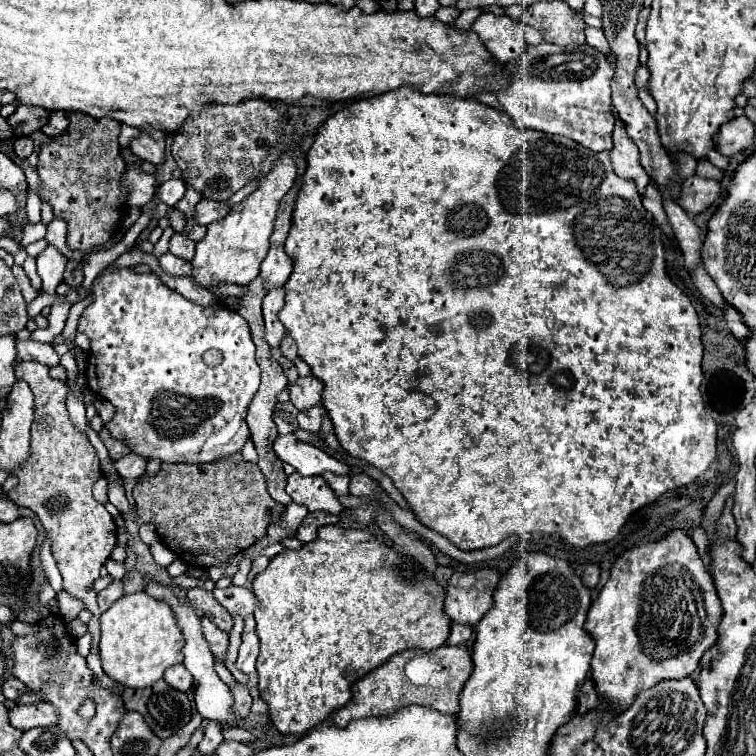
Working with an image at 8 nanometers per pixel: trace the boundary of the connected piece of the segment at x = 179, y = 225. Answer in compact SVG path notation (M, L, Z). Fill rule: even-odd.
M170 210L167 213L167 216L170 220L171 227L176 232L181 232L186 224L186 218L184 214L178 210Z

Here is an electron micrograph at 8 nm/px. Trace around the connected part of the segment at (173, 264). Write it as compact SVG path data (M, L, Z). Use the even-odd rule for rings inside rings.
M170 252L160 256L158 264L170 276L190 276L190 272L192 272L192 264L188 260L182 260L182 258L178 258L178 256L170 254Z

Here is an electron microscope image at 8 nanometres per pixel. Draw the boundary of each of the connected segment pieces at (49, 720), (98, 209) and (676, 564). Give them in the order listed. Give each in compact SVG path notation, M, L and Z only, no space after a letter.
M48 702L38 704L18 704L10 710L10 724L20 730L30 730L36 726L56 726L58 724L58 710L50 706Z
M68 112L68 116L70 128L40 148L38 194L52 206L56 218L66 220L68 248L82 254L92 254L116 232L120 222L120 206L126 196L122 190L126 162L118 154L120 122L110 118L90 118L88 114L78 112Z
M674 528L658 542L640 542L626 550L612 566L610 578L598 592L586 618L586 630L596 640L592 656L592 680L598 694L610 700L612 708L620 714L626 710L640 690L652 688L666 678L690 676L702 654L716 644L716 628L722 616L722 606L706 566L698 554L694 540L686 530Z

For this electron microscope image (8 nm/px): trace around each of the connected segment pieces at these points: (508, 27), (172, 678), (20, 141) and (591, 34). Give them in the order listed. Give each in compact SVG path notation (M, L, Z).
M482 12L472 24L472 32L478 34L484 48L498 62L514 60L526 50L526 42L518 26L514 28L514 22L508 16Z
M176 664L176 666L170 666L166 672L164 672L164 680L176 688L176 690L182 690L182 692L188 692L192 688L192 678L190 678L190 672L184 668L184 664Z
M20 136L14 140L14 152L20 158L28 158L34 152L34 142L30 136Z
M586 26L584 32L586 32L586 42L588 42L592 48L596 48L596 50L600 50L600 52L608 52L608 42L606 42L602 30L592 28L592 26Z

